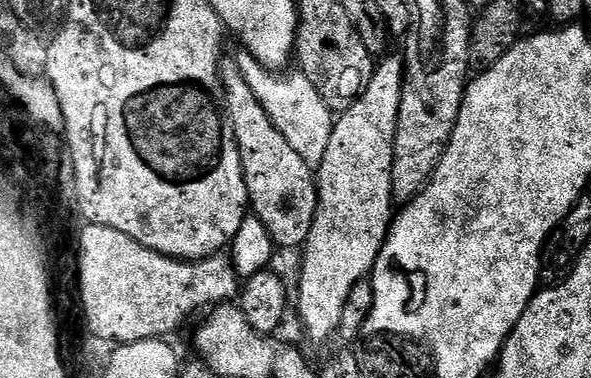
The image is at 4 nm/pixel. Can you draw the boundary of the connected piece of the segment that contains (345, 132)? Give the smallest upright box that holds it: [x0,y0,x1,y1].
[295,54,405,343]

